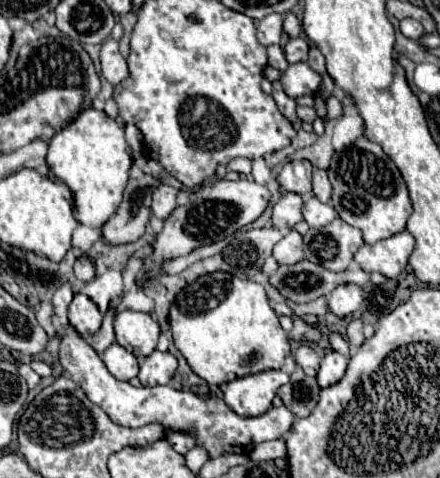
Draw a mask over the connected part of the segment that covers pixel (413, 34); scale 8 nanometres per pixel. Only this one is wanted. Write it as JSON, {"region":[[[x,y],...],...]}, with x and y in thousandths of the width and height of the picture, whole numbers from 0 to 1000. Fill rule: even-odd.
{"region":[[[914,40],[909,44],[909,65],[927,77],[927,82],[955,82],[955,73],[964,73],[964,56],[955,44],[945,40]]]}

